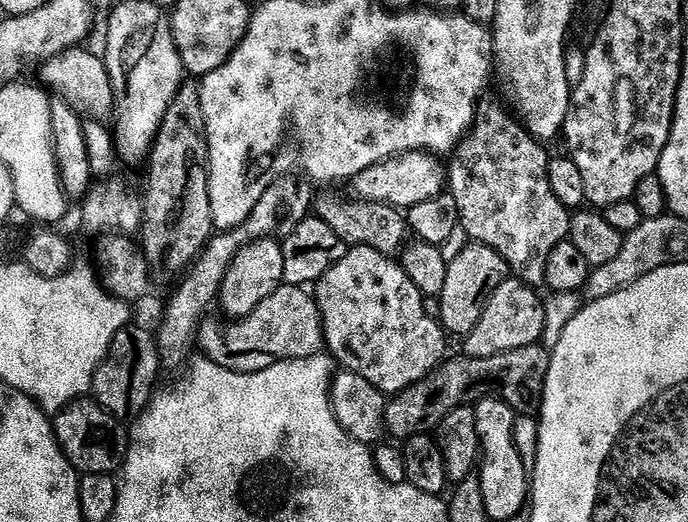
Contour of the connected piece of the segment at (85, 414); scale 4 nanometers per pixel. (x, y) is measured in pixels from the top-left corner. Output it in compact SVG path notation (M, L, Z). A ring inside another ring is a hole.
M81 398L67 404L60 412L55 413L54 427L60 449L64 451L77 473L85 476L110 476L121 471L124 457L128 455L129 433L125 425L111 416L95 399Z

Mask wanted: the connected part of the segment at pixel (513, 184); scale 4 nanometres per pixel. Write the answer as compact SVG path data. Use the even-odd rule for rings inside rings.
M488 108L477 115L469 133L460 141L458 149L454 154L452 168L450 164L450 171L446 176L446 184L452 193L454 202L458 202L458 214L460 215L460 227L469 241L477 244L485 244L494 250L498 250L498 254L502 254L502 258L506 258L509 269L519 279L526 284L531 284L533 288L540 290L545 287L544 279L546 278L546 262L550 258L550 254L554 250L554 246L558 246L563 240L569 239L568 231L572 225L573 213L566 206L562 206L562 202L558 202L558 198L554 198L554 190L550 190L550 178L548 177L548 161L550 159L550 152L547 152L545 145L537 140L535 136L528 133L528 129L520 123L519 119L511 111L505 110L503 112L500 108Z

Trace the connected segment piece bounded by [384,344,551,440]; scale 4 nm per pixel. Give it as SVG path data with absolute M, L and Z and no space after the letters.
M543 345L523 347L494 355L493 358L474 358L457 354L449 357L426 378L420 379L404 392L397 393L386 405L384 425L387 433L396 440L435 431L451 410L469 407L482 399L496 397L510 405L517 414L535 407L543 389L545 374L549 370L551 353Z

